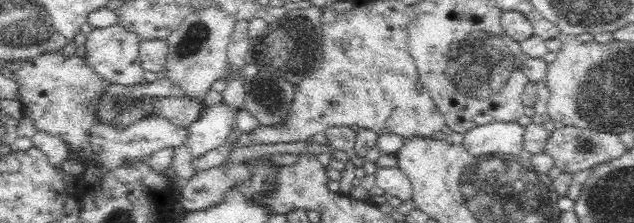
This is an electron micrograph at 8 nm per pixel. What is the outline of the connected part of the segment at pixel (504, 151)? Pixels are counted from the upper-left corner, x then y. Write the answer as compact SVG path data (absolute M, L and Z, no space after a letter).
M491 122L467 131L462 147L474 157L513 156L520 154L524 149L523 139L524 127L518 122Z

